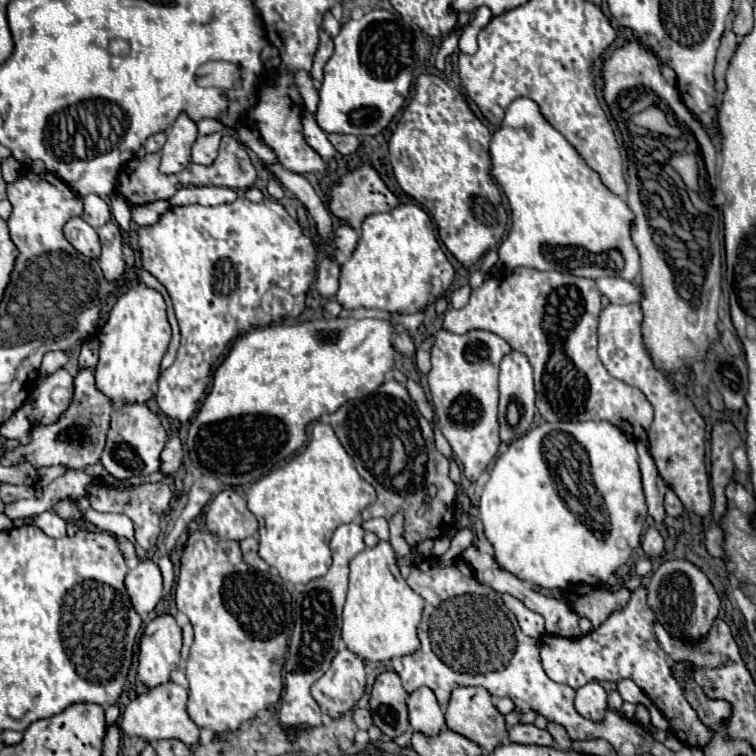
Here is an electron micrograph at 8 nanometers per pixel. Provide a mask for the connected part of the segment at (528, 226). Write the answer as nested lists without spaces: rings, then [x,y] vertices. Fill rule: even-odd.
[[[518,98],[508,106],[504,124],[492,136],[490,158],[490,174],[506,192],[512,208],[512,230],[498,248],[496,268],[530,266],[536,270],[556,270],[592,280],[602,276],[618,276],[632,282],[638,276],[638,250],[630,238],[630,222],[634,218],[632,210],[624,200],[606,190],[598,174],[584,164],[580,154],[566,142],[566,138],[554,130],[542,118],[542,114],[538,114],[538,106],[534,106],[532,100]]]

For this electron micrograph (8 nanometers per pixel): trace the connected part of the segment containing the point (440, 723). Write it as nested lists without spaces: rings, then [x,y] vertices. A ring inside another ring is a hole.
[[[420,686],[408,696],[410,724],[422,734],[438,734],[446,726],[444,710],[436,700],[436,694],[428,686]]]

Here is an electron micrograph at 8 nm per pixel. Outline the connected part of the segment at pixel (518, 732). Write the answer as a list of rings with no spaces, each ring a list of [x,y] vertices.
[[[516,724],[508,728],[508,736],[516,744],[538,744],[538,746],[554,746],[554,738],[548,730],[540,730],[534,724]]]

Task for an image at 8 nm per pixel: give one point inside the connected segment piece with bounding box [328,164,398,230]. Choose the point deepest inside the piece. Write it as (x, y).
(355, 195)

